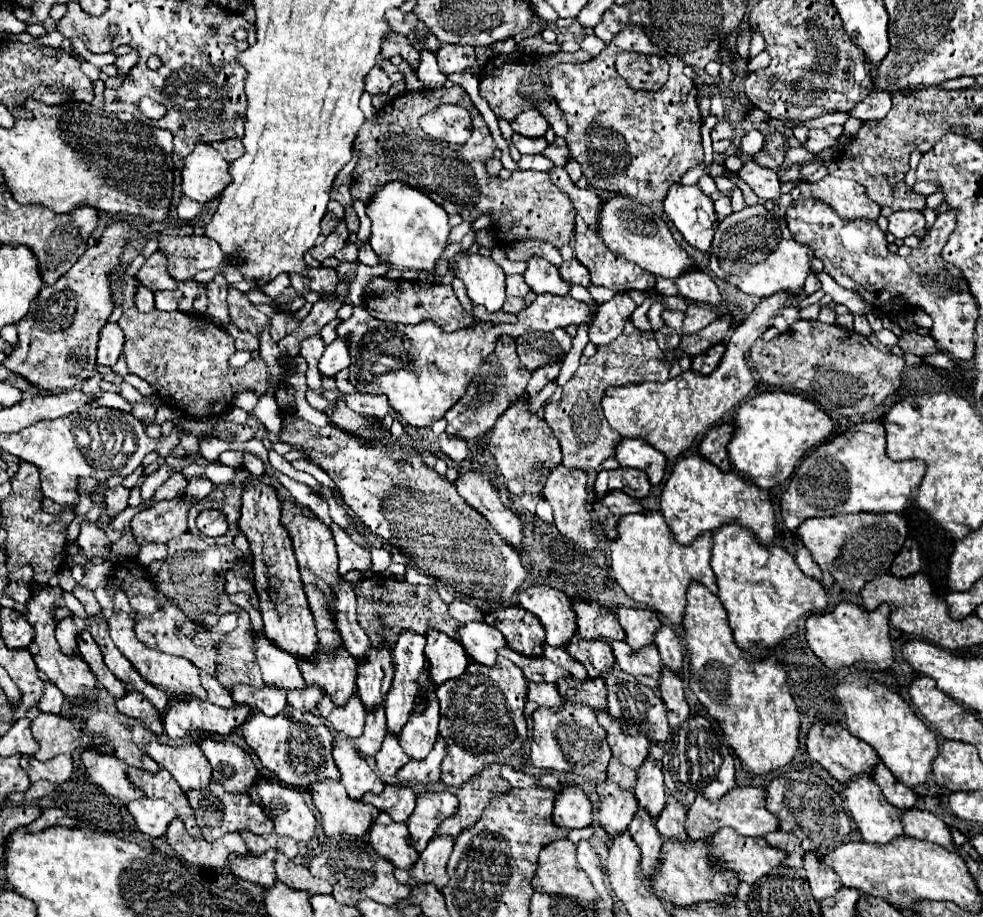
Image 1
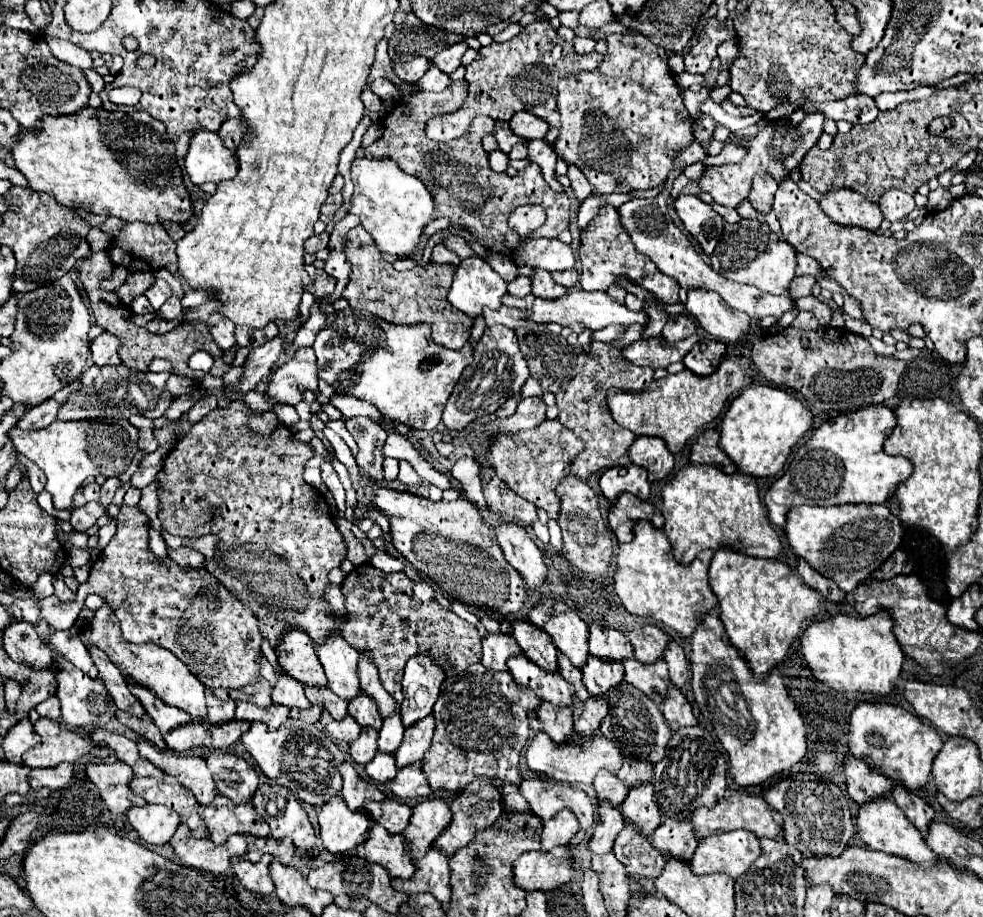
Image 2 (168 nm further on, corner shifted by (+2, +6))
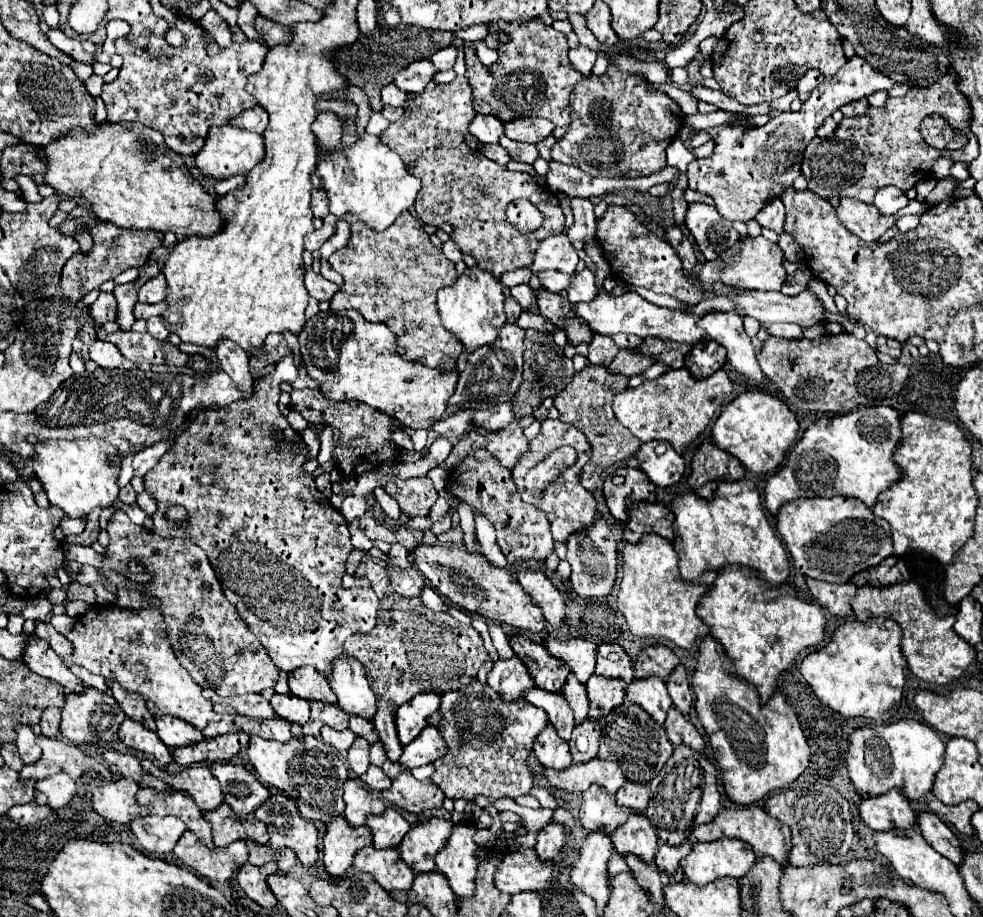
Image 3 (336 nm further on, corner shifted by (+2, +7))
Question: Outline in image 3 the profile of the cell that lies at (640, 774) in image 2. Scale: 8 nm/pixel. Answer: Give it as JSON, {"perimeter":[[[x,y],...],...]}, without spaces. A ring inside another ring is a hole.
{"perimeter":[[[625,781],[625,785],[615,793],[615,799],[619,805],[629,807],[635,813],[643,813],[647,807],[647,801],[651,797],[649,785],[639,781]]]}

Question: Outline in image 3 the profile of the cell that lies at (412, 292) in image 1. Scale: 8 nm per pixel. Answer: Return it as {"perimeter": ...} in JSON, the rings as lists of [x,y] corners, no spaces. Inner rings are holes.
{"perimeter":[[[405,211],[389,229],[373,231],[353,223],[349,243],[329,257],[329,265],[339,271],[345,285],[333,295],[331,309],[357,309],[369,321],[385,323],[395,335],[399,353],[421,361],[427,367],[453,369],[463,345],[447,329],[441,329],[437,313],[437,291],[457,279],[455,263],[439,247],[433,247],[423,223]]]}

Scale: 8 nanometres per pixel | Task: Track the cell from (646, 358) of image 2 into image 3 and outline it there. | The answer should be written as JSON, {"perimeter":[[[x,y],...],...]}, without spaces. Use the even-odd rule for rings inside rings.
{"perimeter":[[[621,349],[617,353],[617,357],[611,361],[609,371],[613,373],[621,373],[621,375],[639,375],[643,371],[647,371],[653,363],[653,357],[645,357],[643,353],[637,353],[635,349]]]}

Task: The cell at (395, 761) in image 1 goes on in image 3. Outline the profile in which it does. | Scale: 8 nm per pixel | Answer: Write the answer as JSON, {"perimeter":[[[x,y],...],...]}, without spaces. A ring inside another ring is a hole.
{"perimeter":[[[369,765],[369,769],[365,771],[365,775],[361,775],[361,779],[375,791],[383,791],[383,789],[389,789],[391,785],[391,779],[383,773],[381,767],[377,765]]]}

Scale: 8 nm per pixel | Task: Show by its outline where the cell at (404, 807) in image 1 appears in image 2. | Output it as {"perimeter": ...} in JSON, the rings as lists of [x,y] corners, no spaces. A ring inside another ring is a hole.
{"perimeter":[[[383,800],[383,802],[365,802],[365,812],[369,812],[369,818],[377,824],[381,824],[389,834],[403,834],[403,830],[409,824],[411,808],[395,802],[395,800]]]}

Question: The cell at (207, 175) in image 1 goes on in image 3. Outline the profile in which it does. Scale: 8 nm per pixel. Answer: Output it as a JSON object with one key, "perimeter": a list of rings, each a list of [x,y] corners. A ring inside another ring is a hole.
{"perimeter":[[[221,125],[221,127],[209,129],[205,145],[195,155],[195,165],[201,171],[201,175],[223,181],[239,173],[249,173],[257,163],[263,161],[263,157],[265,157],[265,145],[261,135],[245,129],[237,129],[233,125]]]}

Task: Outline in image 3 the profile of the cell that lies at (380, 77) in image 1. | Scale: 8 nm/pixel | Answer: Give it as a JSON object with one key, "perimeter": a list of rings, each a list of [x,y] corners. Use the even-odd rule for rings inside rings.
{"perimeter":[[[389,83],[389,85],[385,85],[385,89],[381,91],[381,97],[383,97],[383,103],[385,103],[385,105],[401,107],[403,101],[405,101],[405,97],[407,97],[407,93],[401,91],[401,89],[397,89],[397,85]]]}

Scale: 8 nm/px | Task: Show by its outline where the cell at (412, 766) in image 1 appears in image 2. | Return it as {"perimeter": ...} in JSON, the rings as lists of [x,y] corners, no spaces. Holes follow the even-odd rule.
{"perimeter":[[[421,764],[401,768],[395,780],[385,784],[385,790],[399,798],[429,798],[433,794],[431,786],[425,782],[425,776],[421,774]]]}

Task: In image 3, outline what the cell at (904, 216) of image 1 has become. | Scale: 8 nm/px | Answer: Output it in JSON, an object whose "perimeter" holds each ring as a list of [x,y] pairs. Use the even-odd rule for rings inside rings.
{"perimeter":[[[889,185],[889,187],[883,187],[883,189],[877,191],[873,203],[877,205],[877,209],[883,215],[895,215],[899,209],[909,205],[909,197],[901,189]]]}

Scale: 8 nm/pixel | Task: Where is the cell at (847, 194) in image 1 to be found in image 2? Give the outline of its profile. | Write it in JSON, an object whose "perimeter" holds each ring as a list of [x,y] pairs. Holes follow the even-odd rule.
{"perimeter":[[[841,188],[829,194],[823,194],[821,208],[837,224],[857,226],[869,232],[877,232],[883,222],[883,214],[879,206],[865,200],[861,194],[849,188]]]}

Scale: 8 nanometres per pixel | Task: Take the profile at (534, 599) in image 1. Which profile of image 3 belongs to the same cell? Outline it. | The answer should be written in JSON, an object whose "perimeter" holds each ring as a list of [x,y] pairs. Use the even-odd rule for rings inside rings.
{"perimeter":[[[547,637],[545,647],[551,655],[557,659],[565,661],[567,667],[577,675],[577,679],[585,685],[585,681],[593,675],[595,671],[595,653],[597,645],[589,639],[557,639],[557,637]]]}

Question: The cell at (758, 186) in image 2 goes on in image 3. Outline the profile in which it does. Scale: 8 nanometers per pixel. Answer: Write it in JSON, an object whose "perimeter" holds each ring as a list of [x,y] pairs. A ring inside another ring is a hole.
{"perimeter":[[[773,197],[773,201],[769,201],[769,205],[765,205],[765,209],[761,209],[761,213],[757,213],[755,217],[763,227],[773,229],[775,233],[783,231],[783,221],[785,221],[785,209],[779,197]]]}

